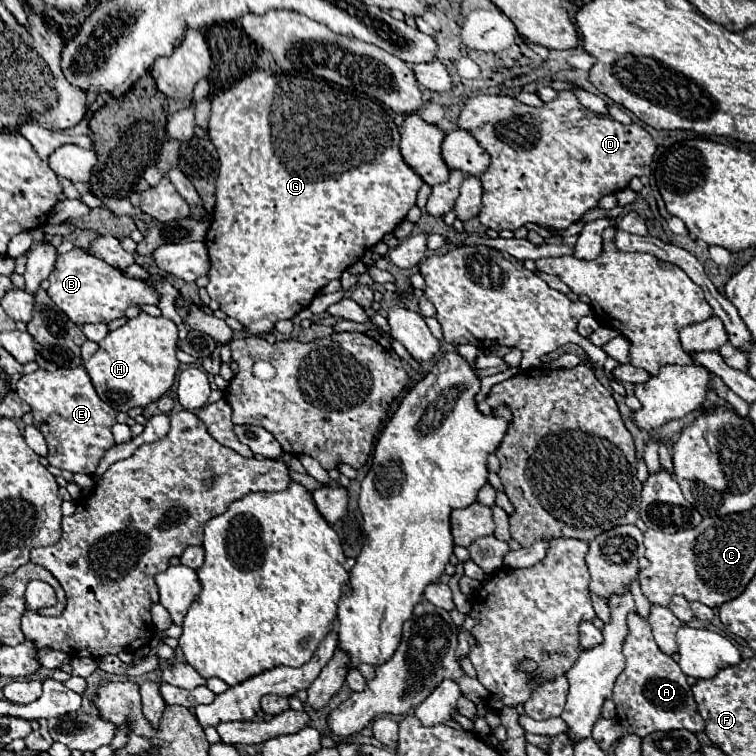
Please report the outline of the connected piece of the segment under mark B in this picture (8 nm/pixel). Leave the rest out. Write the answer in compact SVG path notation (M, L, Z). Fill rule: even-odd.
M75 247L73 251L59 255L55 269L49 275L49 297L59 309L75 323L109 323L117 317L123 317L129 305L151 303L157 305L159 297L153 289L145 287L141 279L129 279L119 269L107 265L105 261L89 255L87 251Z

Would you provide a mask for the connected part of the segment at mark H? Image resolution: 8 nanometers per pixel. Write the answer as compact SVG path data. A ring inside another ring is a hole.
M141 311L137 317L129 319L123 327L109 331L105 339L99 341L97 353L85 363L87 375L93 381L93 387L97 395L109 403L115 411L129 411L131 407L145 407L153 401L157 401L161 395L165 395L171 385L175 383L175 375L179 371L179 359L175 357L177 349L177 325L171 319L165 317L151 317L145 311Z

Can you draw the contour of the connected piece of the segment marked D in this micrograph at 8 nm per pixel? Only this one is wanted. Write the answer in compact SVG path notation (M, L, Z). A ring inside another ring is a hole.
M559 91L557 99L541 107L529 107L507 95L473 95L461 109L459 127L467 129L491 155L491 165L481 175L485 195L479 213L481 225L501 231L515 231L527 223L567 229L577 223L585 211L595 209L607 193L623 191L633 177L651 173L657 143L637 123L623 125L609 115L599 115L583 107L573 91Z

